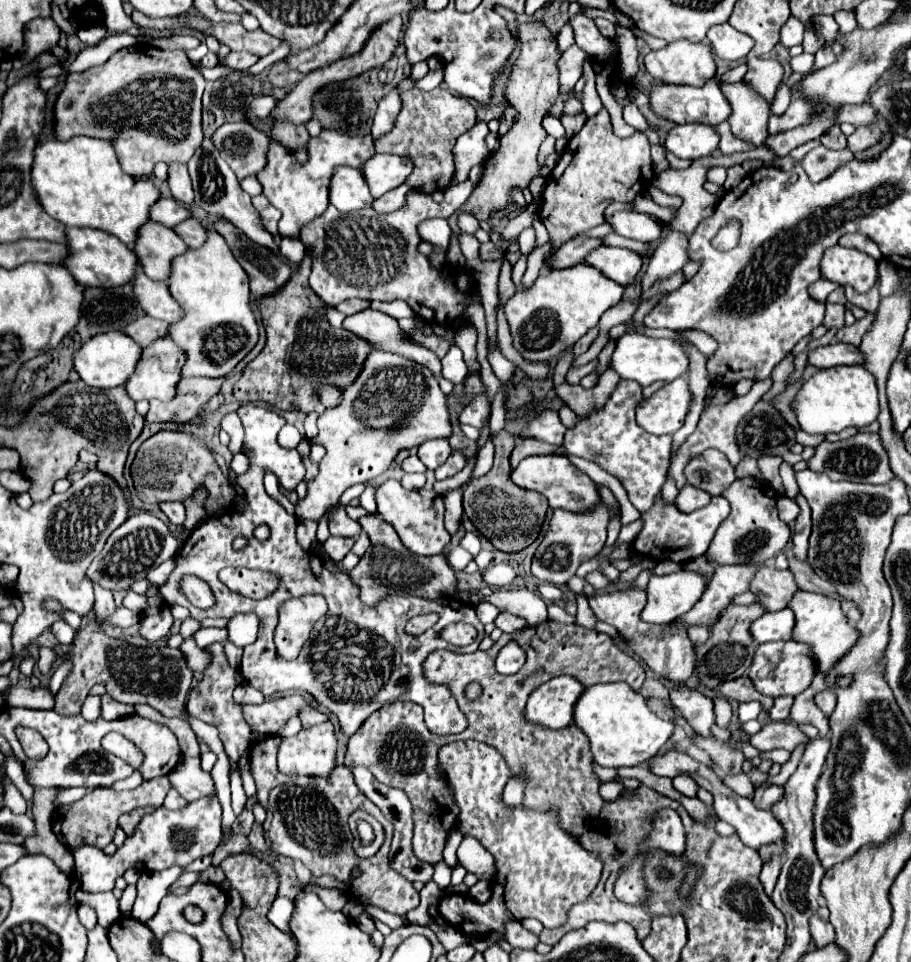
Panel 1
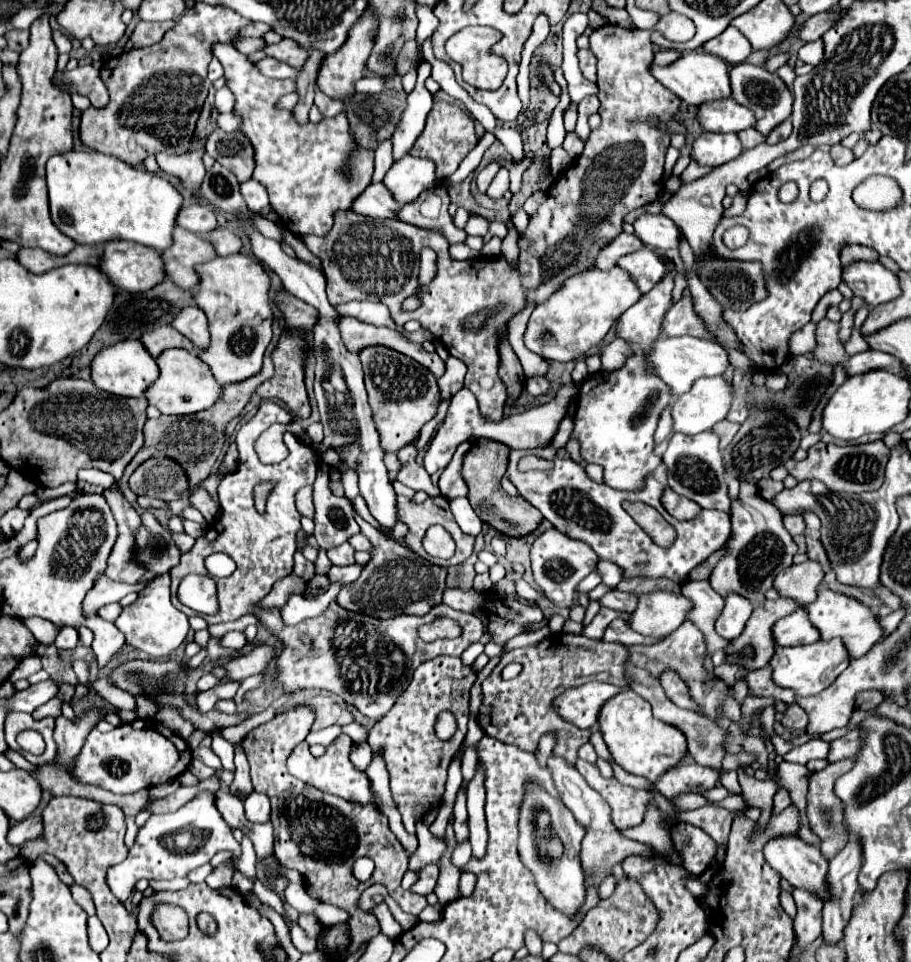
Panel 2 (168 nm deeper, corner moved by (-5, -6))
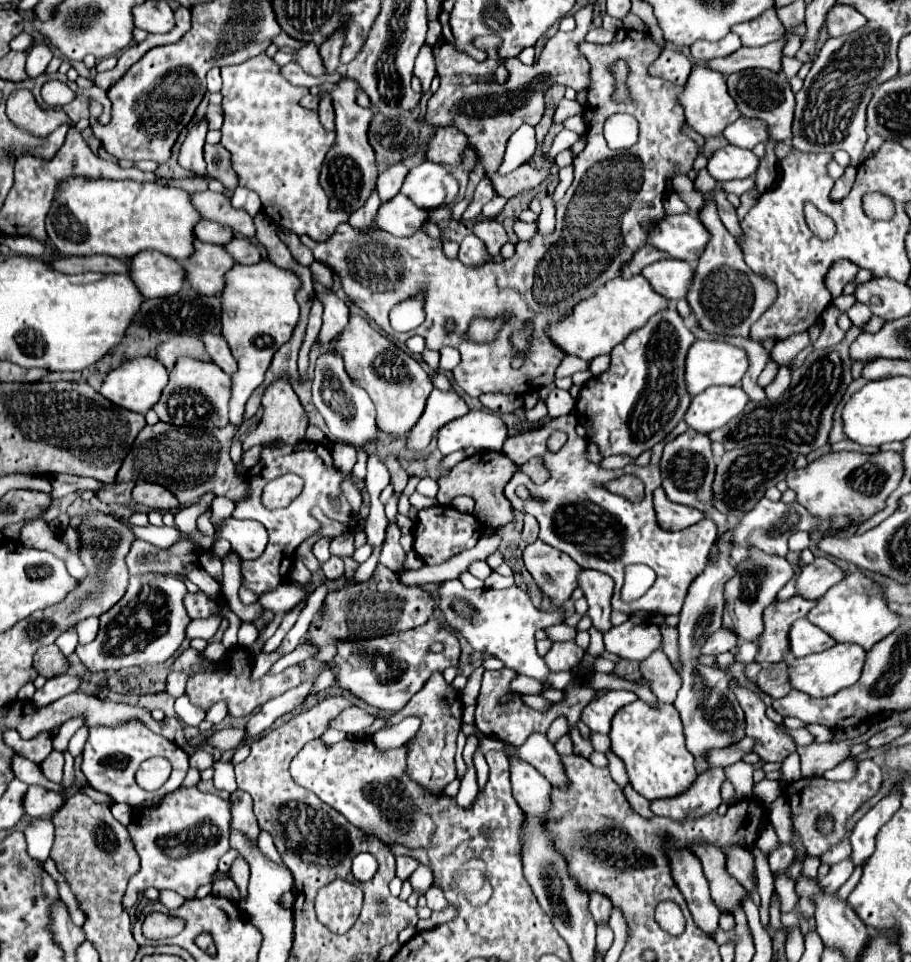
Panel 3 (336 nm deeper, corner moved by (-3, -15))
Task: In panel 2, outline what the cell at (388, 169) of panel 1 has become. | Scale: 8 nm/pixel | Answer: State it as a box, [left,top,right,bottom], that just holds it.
[383,156,435,204]

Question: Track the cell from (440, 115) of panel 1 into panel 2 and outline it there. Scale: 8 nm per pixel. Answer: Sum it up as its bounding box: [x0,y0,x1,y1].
[409,100,477,184]

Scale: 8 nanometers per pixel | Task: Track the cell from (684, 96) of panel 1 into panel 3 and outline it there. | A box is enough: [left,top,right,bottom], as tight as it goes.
[723,117,769,149]

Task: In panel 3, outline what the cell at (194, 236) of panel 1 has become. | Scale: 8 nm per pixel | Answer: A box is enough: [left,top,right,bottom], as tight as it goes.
[227,239,263,265]

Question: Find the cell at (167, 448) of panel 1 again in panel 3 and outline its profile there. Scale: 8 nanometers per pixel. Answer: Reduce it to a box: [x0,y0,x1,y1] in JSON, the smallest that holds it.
[133,481,177,511]

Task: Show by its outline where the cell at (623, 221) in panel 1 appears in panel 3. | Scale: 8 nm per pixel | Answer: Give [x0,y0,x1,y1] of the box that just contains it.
[649,213,711,265]

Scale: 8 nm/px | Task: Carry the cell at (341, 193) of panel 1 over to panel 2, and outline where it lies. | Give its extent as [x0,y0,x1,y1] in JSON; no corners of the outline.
[351,182,401,218]

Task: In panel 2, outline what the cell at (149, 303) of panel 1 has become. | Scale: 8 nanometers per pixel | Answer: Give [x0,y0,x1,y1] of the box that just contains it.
[171,306,209,348]

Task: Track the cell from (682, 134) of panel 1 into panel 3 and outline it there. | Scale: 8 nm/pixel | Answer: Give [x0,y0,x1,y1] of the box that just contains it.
[707,145,759,181]

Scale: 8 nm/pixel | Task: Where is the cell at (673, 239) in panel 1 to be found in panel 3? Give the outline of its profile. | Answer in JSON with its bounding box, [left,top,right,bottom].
[577,309,695,457]

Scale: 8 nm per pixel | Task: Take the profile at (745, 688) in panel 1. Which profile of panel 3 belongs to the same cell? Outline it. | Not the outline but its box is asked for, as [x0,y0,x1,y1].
[757,661,791,699]

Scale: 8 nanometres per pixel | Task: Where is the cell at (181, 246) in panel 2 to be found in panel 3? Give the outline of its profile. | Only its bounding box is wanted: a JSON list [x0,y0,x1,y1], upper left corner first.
[183,241,237,295]

